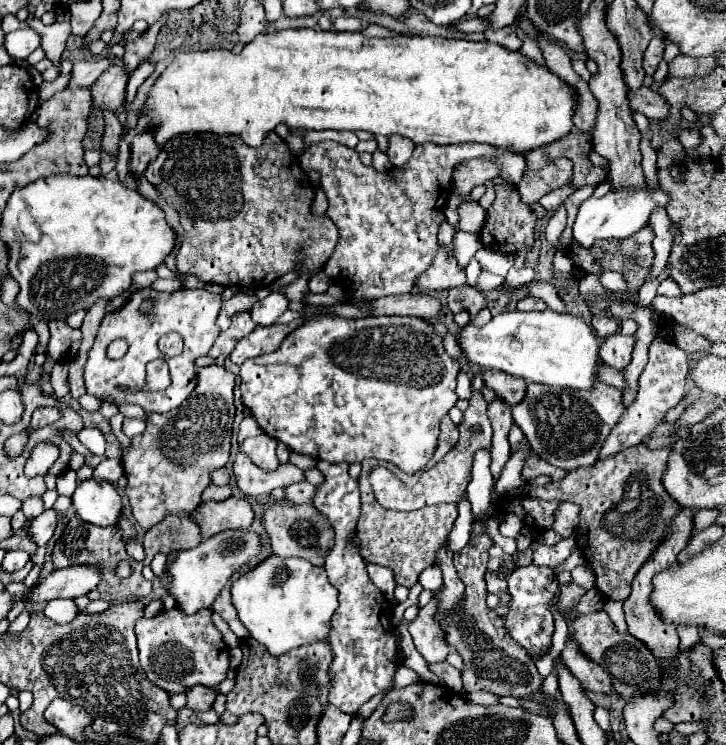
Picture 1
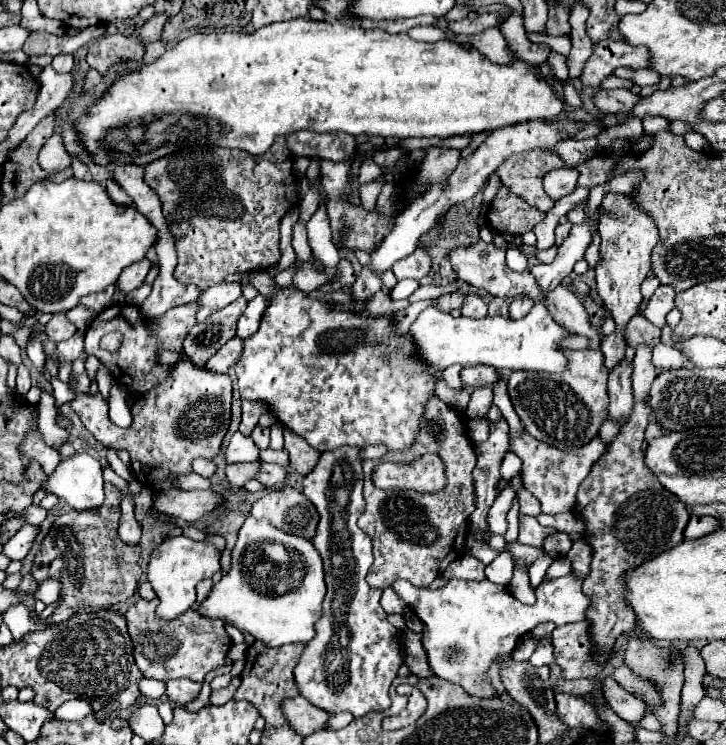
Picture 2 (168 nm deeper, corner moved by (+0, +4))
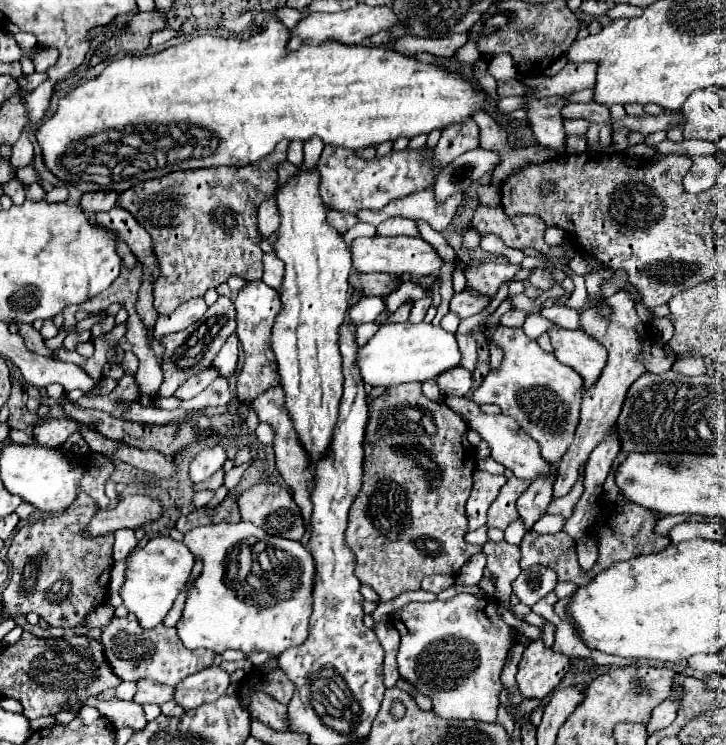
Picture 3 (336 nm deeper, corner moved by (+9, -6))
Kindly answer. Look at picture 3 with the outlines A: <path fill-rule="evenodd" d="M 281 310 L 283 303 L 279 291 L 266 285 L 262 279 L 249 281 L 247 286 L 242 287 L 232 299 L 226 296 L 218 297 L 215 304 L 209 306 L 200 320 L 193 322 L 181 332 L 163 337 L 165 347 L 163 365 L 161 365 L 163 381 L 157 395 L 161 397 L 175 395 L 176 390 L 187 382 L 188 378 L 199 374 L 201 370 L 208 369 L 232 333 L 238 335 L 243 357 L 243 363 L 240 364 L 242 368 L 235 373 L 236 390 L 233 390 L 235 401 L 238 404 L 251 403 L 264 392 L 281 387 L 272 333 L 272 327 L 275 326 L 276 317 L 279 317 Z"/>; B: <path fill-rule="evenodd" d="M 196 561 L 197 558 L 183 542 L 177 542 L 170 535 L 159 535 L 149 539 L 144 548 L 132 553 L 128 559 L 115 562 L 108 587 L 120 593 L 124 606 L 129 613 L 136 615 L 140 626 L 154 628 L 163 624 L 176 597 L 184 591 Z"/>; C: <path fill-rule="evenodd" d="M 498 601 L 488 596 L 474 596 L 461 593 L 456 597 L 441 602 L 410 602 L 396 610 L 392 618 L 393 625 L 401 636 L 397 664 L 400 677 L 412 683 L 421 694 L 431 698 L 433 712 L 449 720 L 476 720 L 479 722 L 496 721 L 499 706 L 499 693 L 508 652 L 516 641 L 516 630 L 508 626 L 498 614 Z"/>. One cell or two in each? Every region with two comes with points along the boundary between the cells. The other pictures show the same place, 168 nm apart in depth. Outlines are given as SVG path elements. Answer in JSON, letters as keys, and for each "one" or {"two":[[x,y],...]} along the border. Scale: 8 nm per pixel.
{"A":{"two":[[232,298],[235,310],[235,332]]},"B":{"two":[[128,559],[126,561],[127,569],[124,572],[124,580],[119,592]]},"C":"one"}

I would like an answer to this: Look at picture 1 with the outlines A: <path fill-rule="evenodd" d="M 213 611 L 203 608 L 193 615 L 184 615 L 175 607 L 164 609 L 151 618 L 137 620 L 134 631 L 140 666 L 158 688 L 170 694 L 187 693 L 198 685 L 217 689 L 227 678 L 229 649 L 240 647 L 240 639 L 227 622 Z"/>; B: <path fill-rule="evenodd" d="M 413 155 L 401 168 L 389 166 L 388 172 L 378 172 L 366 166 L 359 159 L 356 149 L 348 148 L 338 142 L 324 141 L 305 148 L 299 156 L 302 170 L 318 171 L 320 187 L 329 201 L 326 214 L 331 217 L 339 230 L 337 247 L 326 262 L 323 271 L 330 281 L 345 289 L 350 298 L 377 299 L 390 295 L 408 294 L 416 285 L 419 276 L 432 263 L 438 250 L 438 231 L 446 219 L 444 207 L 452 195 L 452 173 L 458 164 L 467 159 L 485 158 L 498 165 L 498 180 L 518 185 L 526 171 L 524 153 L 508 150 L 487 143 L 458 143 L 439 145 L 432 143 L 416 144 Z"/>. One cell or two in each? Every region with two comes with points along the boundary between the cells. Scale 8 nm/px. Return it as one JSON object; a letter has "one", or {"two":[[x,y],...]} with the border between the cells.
{"A":{"two":[[213,612],[211,621],[221,634],[221,639],[228,649]]},"B":"one"}

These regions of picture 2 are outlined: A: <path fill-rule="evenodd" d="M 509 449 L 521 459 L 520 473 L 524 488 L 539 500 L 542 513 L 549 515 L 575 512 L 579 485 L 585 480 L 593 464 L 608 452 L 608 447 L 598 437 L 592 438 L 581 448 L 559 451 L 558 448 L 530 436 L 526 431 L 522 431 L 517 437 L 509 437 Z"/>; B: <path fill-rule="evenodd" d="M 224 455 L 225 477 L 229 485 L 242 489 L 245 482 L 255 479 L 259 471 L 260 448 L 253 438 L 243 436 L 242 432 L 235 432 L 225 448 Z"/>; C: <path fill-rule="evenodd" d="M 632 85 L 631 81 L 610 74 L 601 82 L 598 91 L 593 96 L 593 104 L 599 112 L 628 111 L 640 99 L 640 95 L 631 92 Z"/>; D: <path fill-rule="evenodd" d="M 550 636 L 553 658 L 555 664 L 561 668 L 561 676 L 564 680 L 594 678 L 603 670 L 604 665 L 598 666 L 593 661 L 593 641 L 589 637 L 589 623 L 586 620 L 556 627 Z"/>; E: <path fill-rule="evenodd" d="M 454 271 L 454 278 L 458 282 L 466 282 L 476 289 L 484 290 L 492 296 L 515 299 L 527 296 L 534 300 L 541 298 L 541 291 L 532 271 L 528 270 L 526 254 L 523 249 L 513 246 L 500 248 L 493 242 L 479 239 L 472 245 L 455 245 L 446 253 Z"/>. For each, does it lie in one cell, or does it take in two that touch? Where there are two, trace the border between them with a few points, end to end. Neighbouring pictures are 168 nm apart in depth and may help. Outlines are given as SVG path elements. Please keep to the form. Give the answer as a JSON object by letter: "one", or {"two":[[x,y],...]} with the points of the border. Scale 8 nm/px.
{"A":"one","B":{"two":[[257,461],[233,462],[226,465]]},"C":{"two":[[599,88],[614,89],[616,87],[625,87],[630,89]]},"D":"one","E":{"two":[[506,249],[506,265],[515,271],[526,269]]}}

